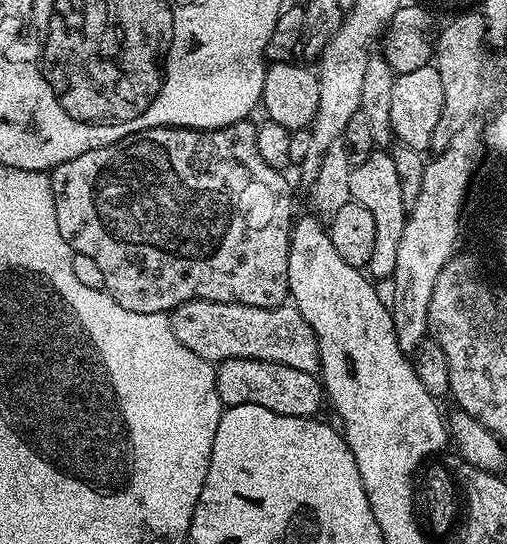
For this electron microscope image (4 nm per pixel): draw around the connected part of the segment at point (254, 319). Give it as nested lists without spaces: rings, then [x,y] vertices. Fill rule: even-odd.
[[[189,301],[173,309],[169,314],[169,319],[176,339],[184,343],[188,351],[196,351],[196,355],[200,355],[200,359],[205,361],[217,363],[228,359],[260,359],[296,367],[296,371],[305,373],[317,374],[319,372],[318,340],[310,324],[292,303],[265,309],[264,307],[248,307],[240,303],[225,305],[219,301]]]

